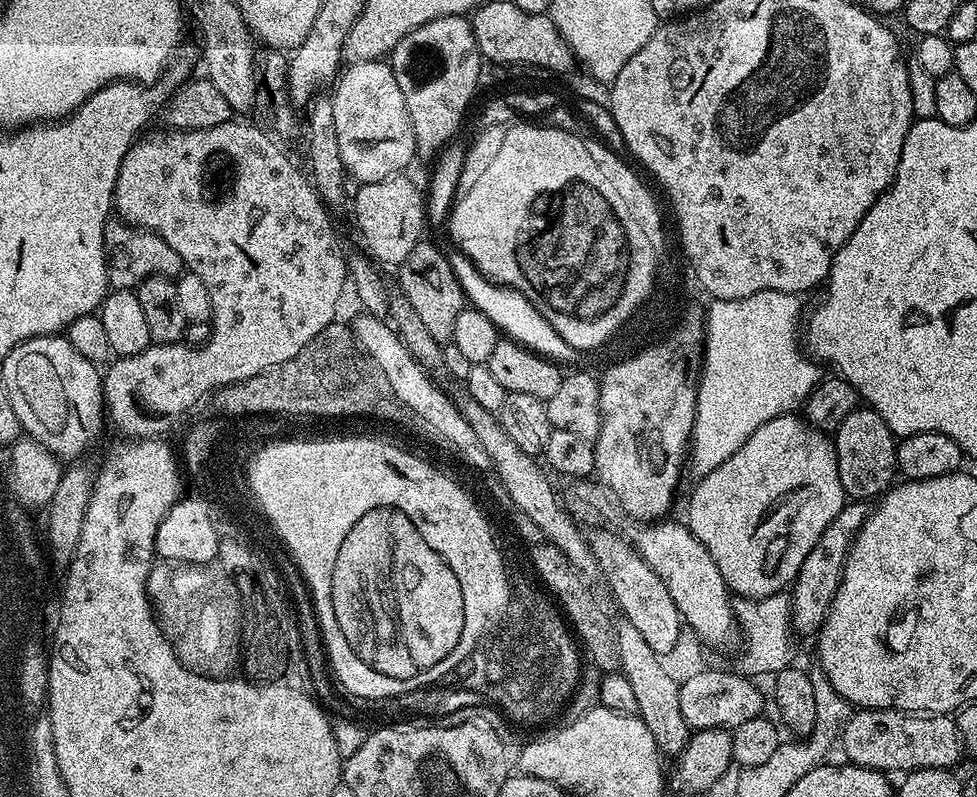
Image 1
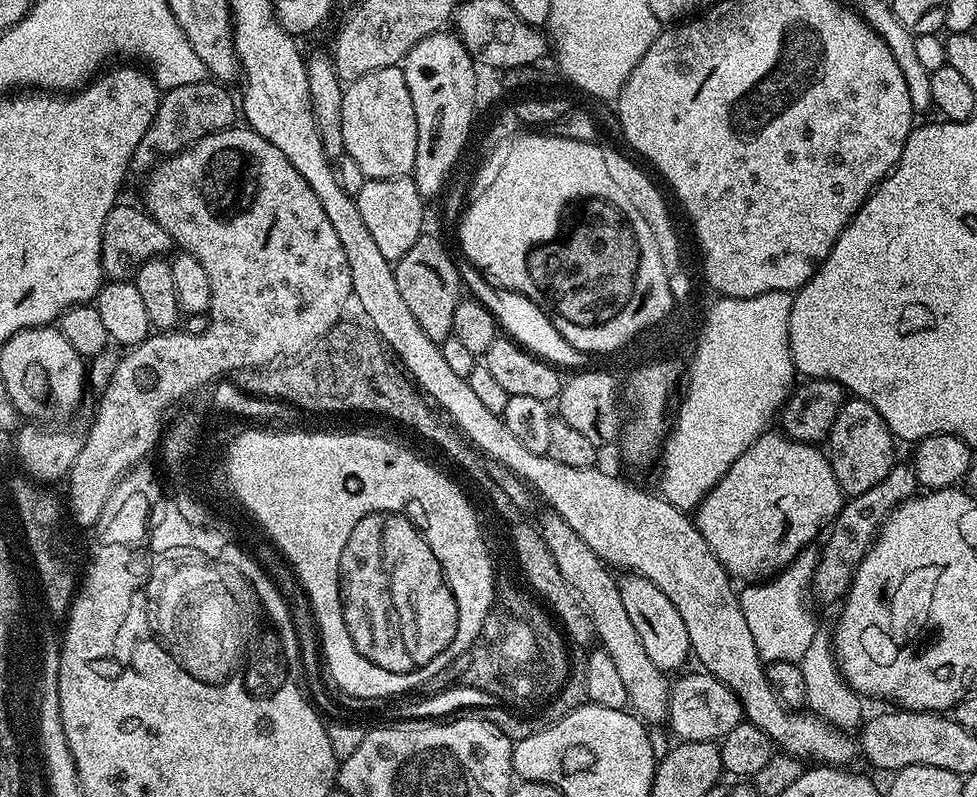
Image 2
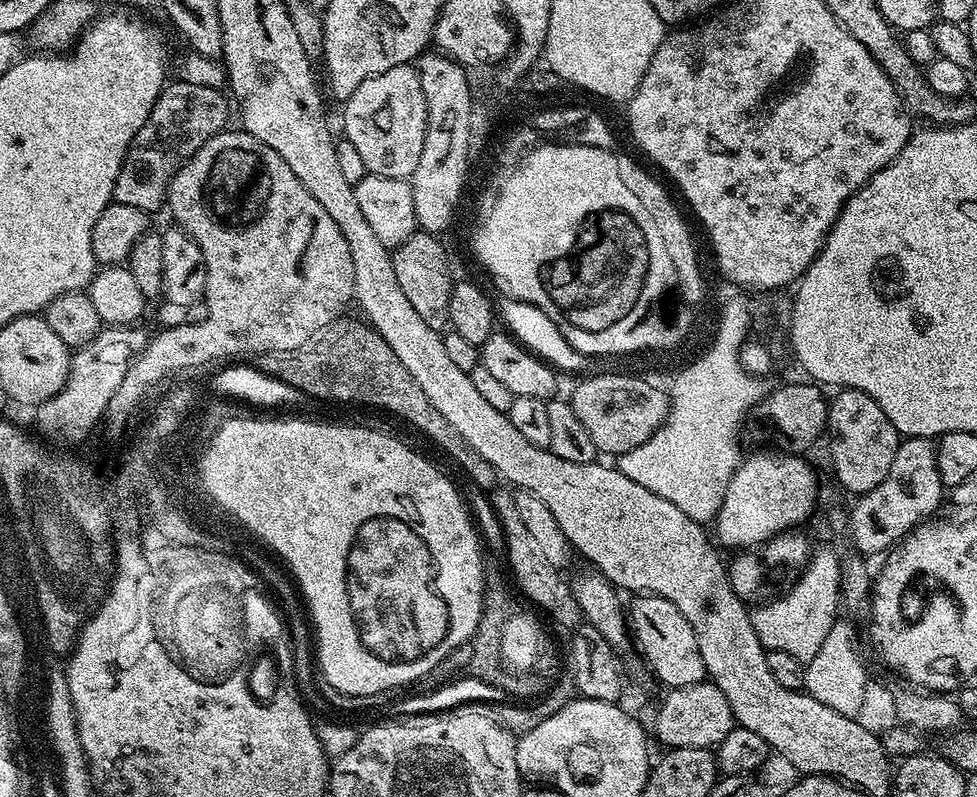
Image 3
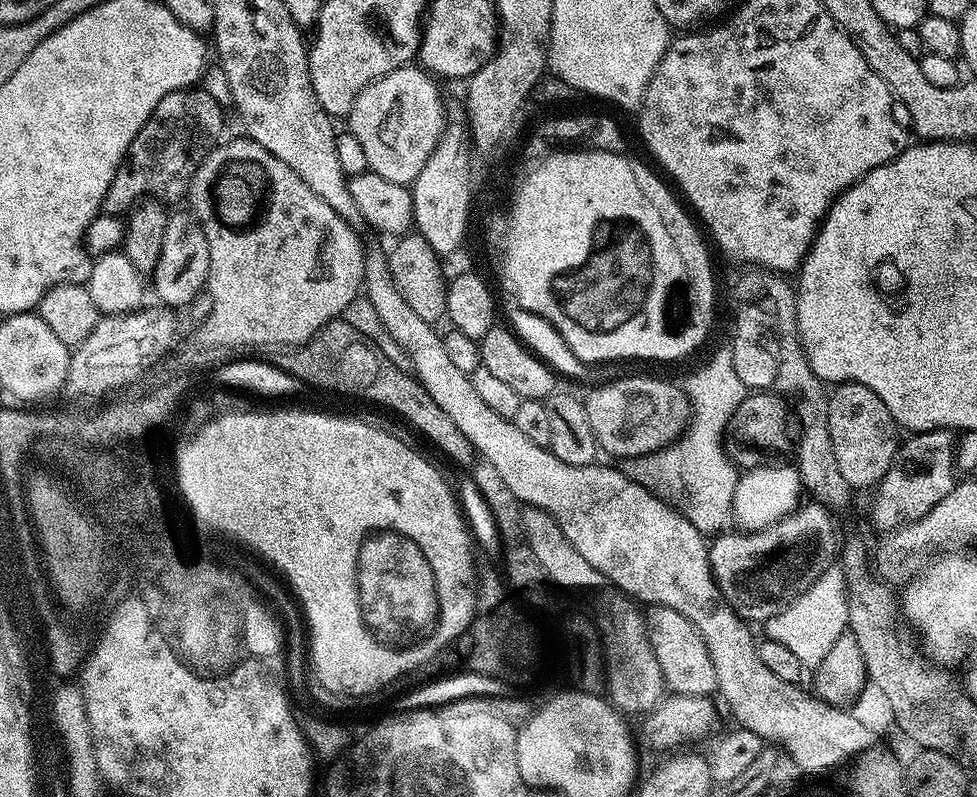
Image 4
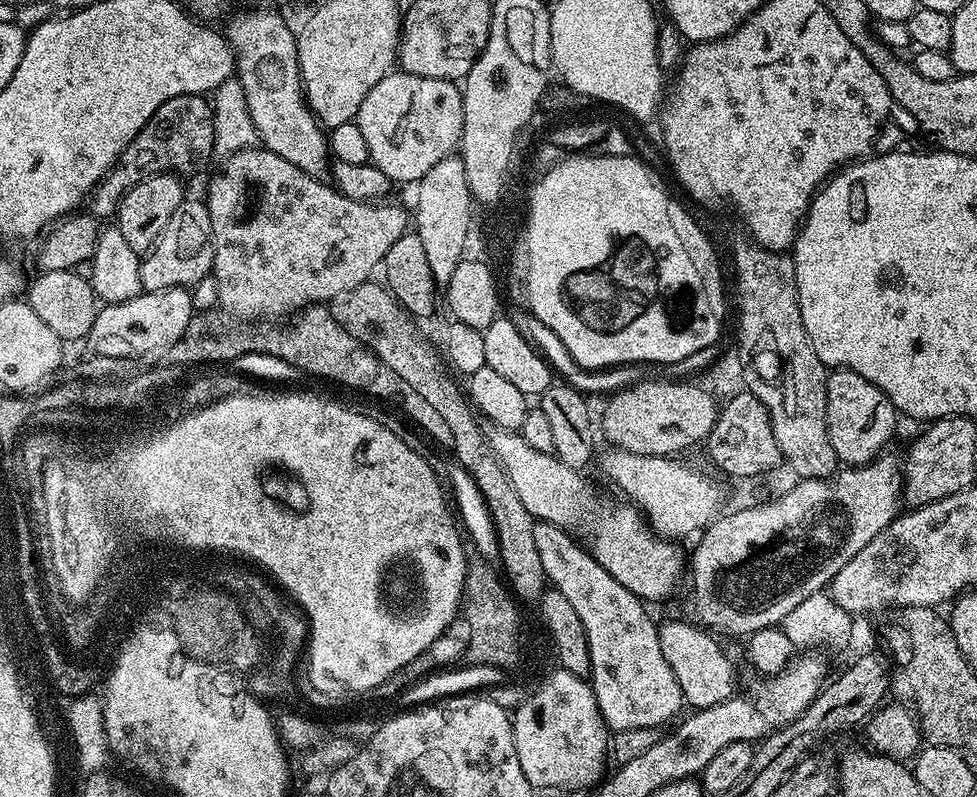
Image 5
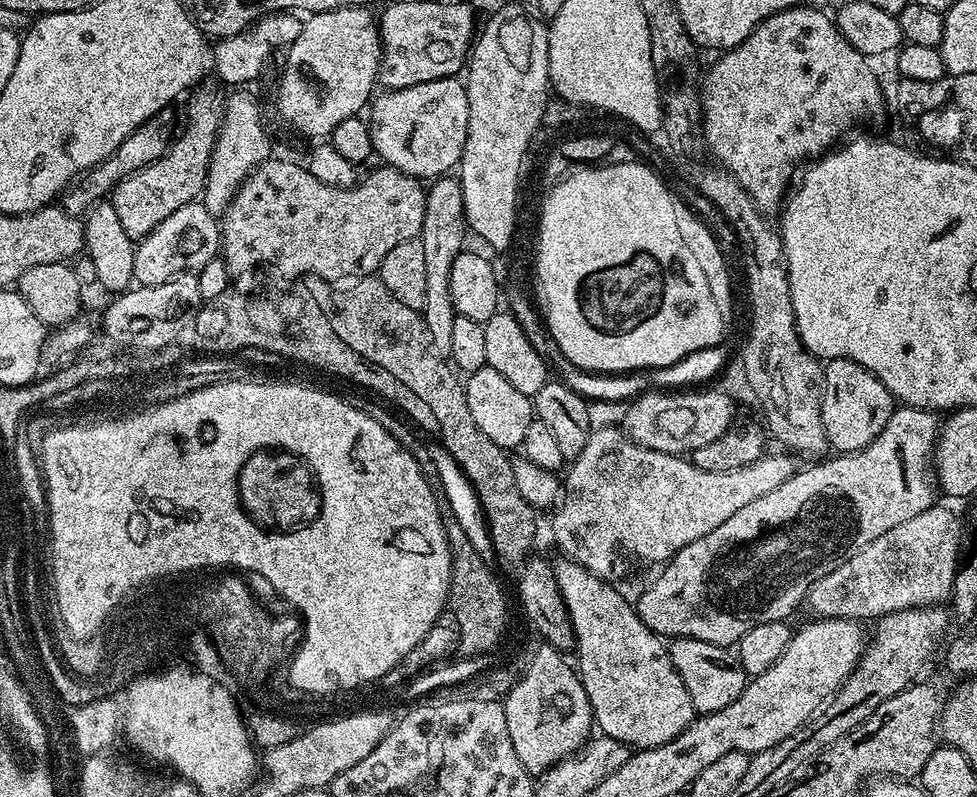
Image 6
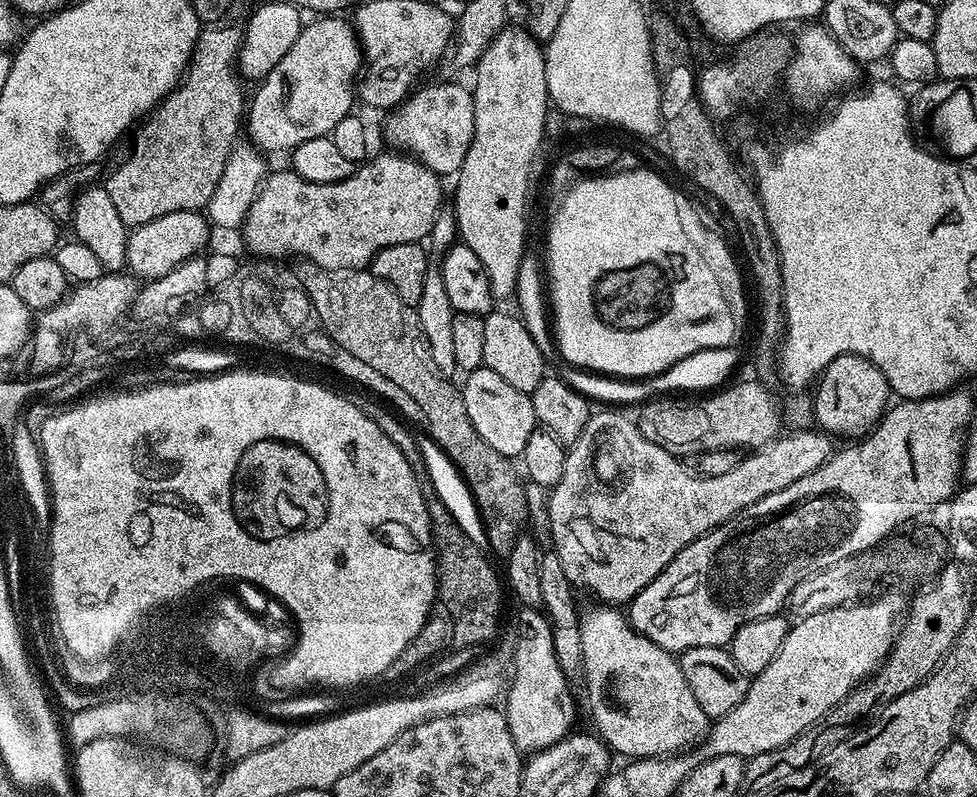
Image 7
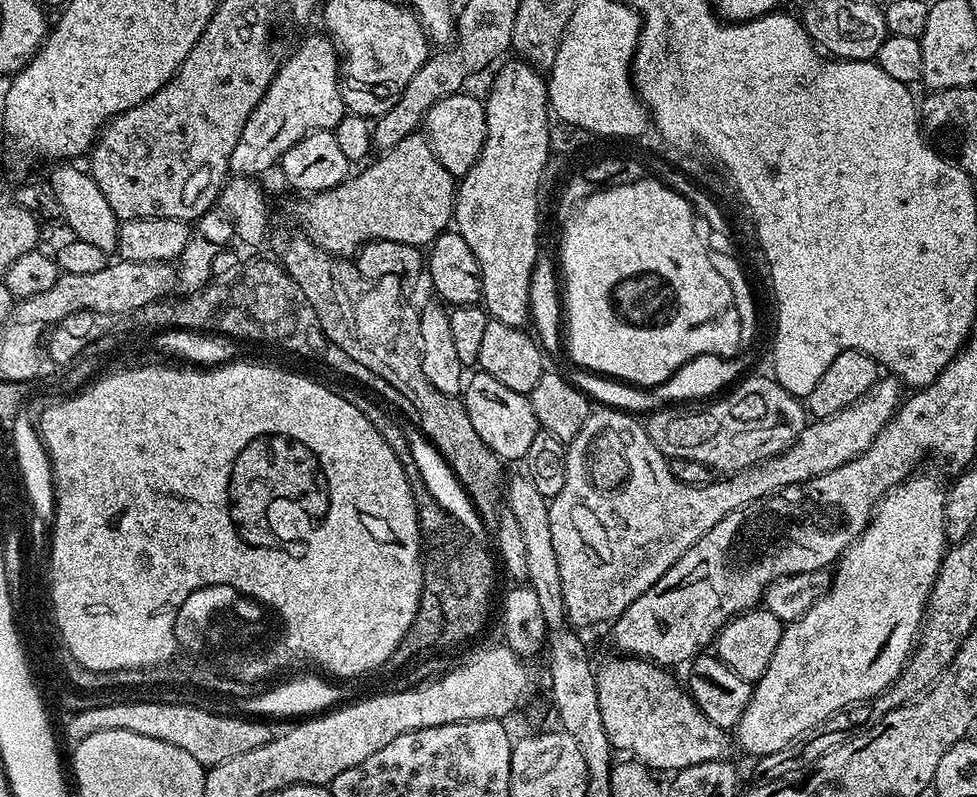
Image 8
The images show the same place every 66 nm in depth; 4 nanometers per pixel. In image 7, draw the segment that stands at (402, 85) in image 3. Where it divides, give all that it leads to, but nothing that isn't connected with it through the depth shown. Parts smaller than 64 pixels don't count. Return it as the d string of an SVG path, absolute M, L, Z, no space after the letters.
M432 84L429 88L415 92L399 107L387 113L384 136L393 144L389 144L393 149L420 160L437 176L455 177L474 138L474 102L471 91L460 84Z

